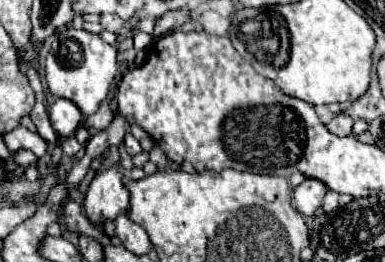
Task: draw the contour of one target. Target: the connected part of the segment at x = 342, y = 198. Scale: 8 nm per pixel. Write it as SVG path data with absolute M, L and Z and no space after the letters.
M328 191L326 197L324 197L324 201L322 201L322 211L324 213L332 213L334 209L338 209L338 207L350 203L350 201L352 201L350 195L342 195L342 193L336 193L336 191Z

